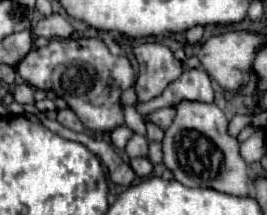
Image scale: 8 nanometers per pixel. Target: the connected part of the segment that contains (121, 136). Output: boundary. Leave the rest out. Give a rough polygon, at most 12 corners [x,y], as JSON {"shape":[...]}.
{"shape":[[118,127],[110,133],[112,145],[124,147],[132,131]]}

